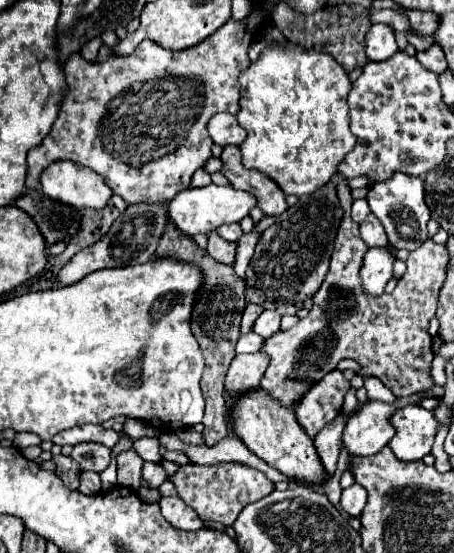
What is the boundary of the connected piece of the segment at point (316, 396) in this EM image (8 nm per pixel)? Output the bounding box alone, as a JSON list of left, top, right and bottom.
[296,370,350,438]

